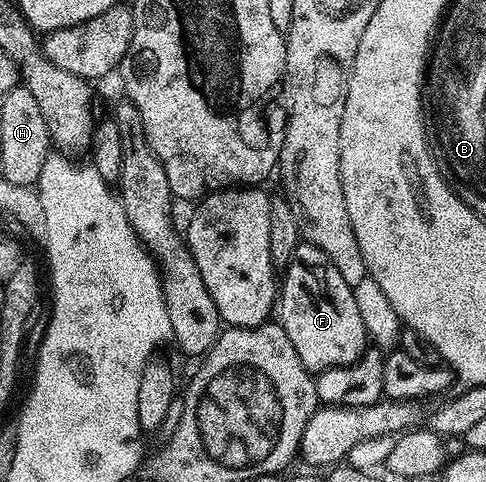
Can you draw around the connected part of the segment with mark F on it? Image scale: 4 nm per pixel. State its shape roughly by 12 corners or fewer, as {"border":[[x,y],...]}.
{"border":[[297,247],[278,323],[313,374],[370,341],[326,251]]}

